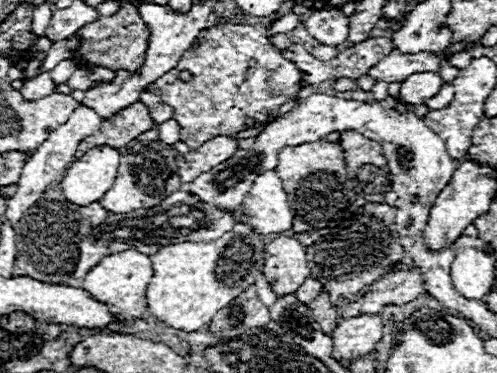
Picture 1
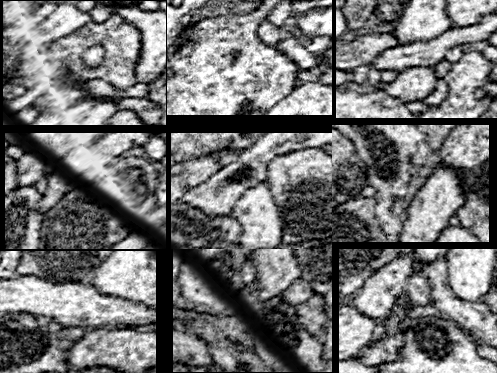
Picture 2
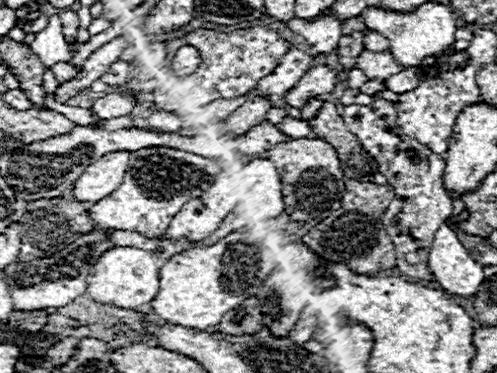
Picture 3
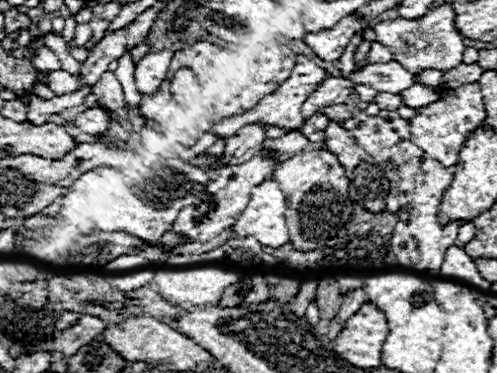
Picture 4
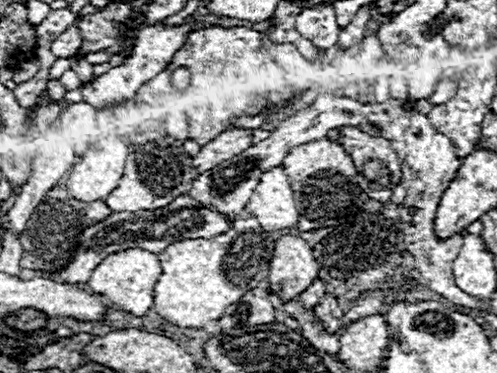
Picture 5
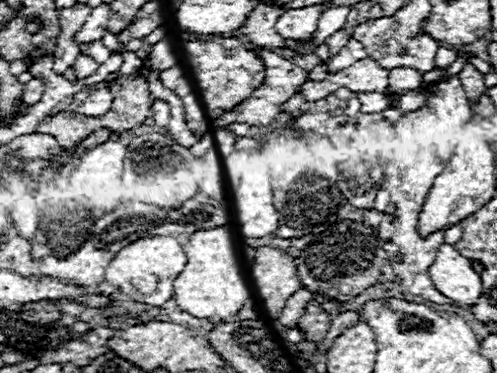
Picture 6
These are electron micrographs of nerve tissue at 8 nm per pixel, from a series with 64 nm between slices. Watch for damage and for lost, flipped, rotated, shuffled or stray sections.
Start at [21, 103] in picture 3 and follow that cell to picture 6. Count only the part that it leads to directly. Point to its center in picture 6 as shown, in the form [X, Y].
[33, 90]

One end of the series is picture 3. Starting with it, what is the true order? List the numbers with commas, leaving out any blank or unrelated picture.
3, 4, 6, 5, 1, 2

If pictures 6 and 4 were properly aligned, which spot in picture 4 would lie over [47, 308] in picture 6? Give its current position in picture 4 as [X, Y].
[35, 293]

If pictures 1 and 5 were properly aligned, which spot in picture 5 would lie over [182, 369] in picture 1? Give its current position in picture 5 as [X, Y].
[189, 367]

